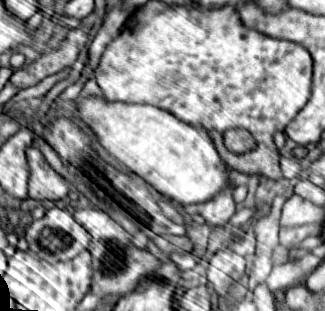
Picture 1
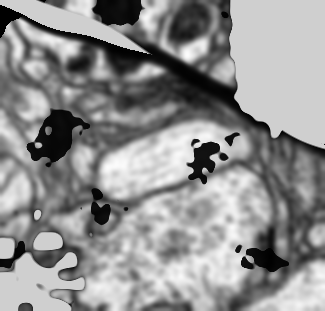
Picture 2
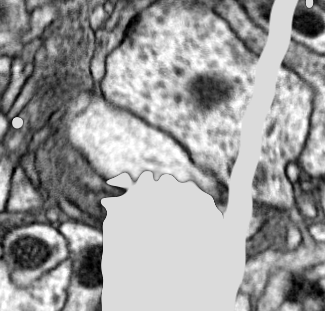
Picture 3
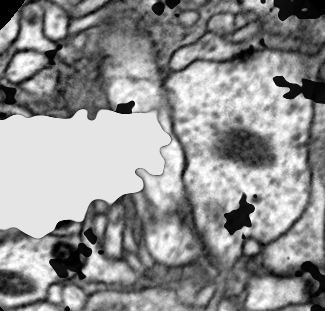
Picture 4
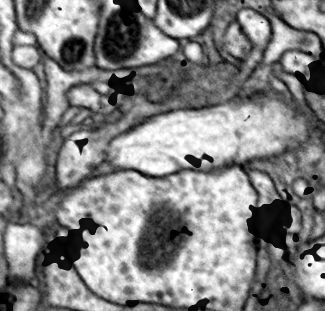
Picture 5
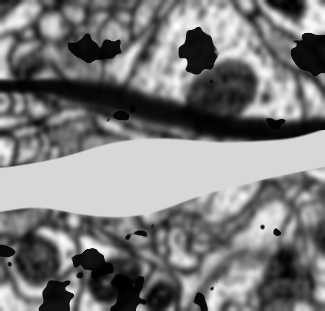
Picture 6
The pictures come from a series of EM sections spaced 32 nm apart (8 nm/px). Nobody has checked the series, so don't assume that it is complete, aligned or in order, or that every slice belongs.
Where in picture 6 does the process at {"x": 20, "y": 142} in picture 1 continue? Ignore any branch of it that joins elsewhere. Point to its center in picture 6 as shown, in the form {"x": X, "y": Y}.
{"x": 4, "y": 148}

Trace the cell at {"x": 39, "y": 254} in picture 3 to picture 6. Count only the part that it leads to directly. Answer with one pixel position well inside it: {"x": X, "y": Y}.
{"x": 36, "y": 262}

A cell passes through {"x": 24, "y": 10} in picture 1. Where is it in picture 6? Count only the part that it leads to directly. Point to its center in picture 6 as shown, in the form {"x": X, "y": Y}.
{"x": 22, "y": 15}

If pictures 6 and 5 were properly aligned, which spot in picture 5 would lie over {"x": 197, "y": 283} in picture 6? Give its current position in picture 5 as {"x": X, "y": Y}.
{"x": 52, "y": 85}

